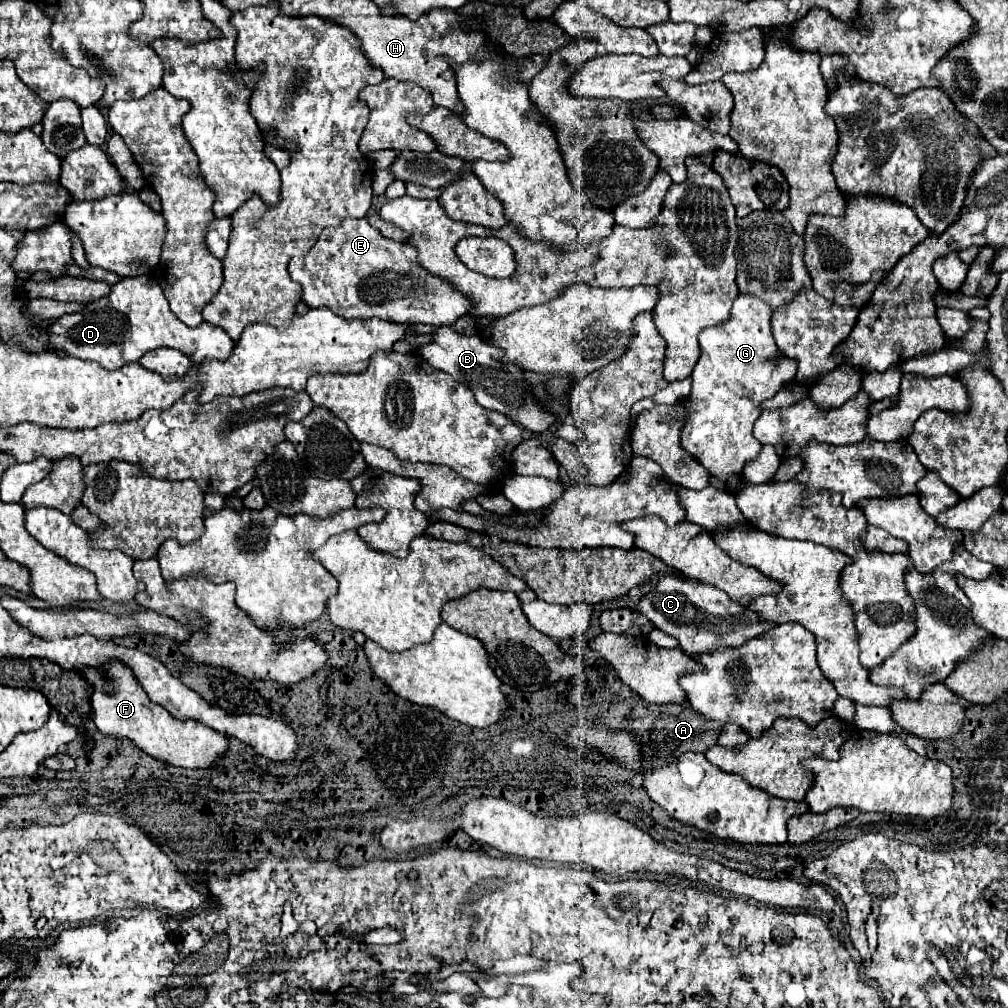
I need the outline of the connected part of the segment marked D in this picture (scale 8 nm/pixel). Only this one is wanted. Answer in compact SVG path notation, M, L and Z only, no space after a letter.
M147 275L121 279L119 283L115 283L111 287L111 293L107 297L103 297L99 301L93 301L93 303L87 303L83 307L83 311L63 315L55 323L51 323L47 327L47 335L49 335L49 349L53 353L61 353L61 355L65 353L69 357L97 361L105 369L117 369L117 367L123 367L129 361L139 361L147 351L157 349L157 347L179 349L191 359L191 363L201 363L201 359L221 361L221 359L227 359L231 355L231 349L233 349L233 343L235 343L219 327L211 327L209 323L201 323L199 327L189 327L181 319L177 319L177 315L173 315L173 311L169 309L169 301L167 301L163 289L159 287L159 283L151 277L147 277Z

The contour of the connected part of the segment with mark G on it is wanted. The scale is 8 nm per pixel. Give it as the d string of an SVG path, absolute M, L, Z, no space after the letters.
M739 293L737 299L733 301L729 319L701 331L699 335L701 357L691 373L693 389L691 389L691 395L683 401L687 415L685 415L685 425L681 429L681 447L709 471L711 485L729 495L735 495L735 487L743 481L743 467L751 463L761 451L761 443L757 443L757 439L751 433L753 423L761 415L761 405L767 399L775 397L775 393L781 391L783 383L793 381L797 371L795 359L785 357L779 363L773 363L773 359L779 355L779 349L775 345L775 339L769 327L769 317L771 317L771 307L763 299L749 293Z

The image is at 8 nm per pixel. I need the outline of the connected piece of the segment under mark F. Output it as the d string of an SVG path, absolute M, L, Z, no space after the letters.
M111 659L103 667L83 667L79 673L93 689L91 715L103 735L127 737L147 755L187 769L211 767L215 759L227 751L227 737L219 731L193 719L181 721L173 717L165 707L149 701L143 687L133 677L133 671L119 659Z

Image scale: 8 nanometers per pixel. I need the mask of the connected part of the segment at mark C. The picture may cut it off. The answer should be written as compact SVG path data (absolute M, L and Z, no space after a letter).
M665 573L665 575L661 575L657 581L655 581L655 585L653 585L653 589L647 593L647 595L643 595L641 599L639 599L639 603L637 603L637 607L633 607L633 611L637 611L637 613L641 613L641 615L645 615L651 623L653 623L653 627L655 629L661 629L661 631L665 631L667 635L671 635L671 637L675 637L679 643L681 643L681 649L687 653L687 655L695 655L695 653L705 653L705 651L715 651L717 647L735 647L735 645L741 645L741 643L745 643L745 639L751 639L751 637L757 637L757 635L761 635L761 633L765 633L765 631L769 631L771 627L775 627L775 625L771 625L771 623L763 623L763 621L759 621L757 619L757 613L753 613L753 611L749 611L747 607L743 607L741 603L737 603L737 601L733 601L733 599L729 599L729 595L725 593L725 591L721 591L721 589L717 589L717 587L709 587L707 583L701 583L701 581L697 581L697 579L689 579L689 577L683 577L683 575L671 575L671 573Z

